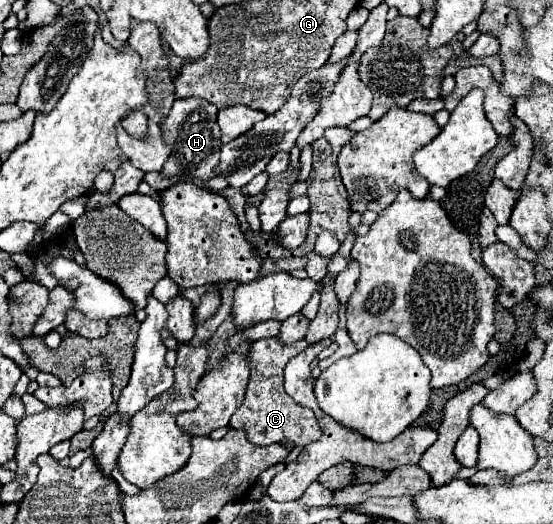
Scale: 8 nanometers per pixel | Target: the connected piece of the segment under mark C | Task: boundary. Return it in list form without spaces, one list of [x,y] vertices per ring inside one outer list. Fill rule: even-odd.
[[[276,337],[258,339],[252,343],[252,349],[250,349],[252,373],[250,373],[250,381],[248,381],[248,389],[246,389],[246,399],[242,403],[242,409],[238,409],[238,413],[232,415],[230,427],[244,429],[248,439],[254,445],[288,443],[288,445],[306,447],[308,443],[316,441],[322,435],[322,429],[320,429],[312,409],[306,409],[306,407],[294,403],[294,399],[290,395],[286,395],[286,391],[282,387],[286,363],[294,355],[302,353],[306,347],[308,347],[308,343],[304,339],[290,343],[290,345],[282,345]]]

